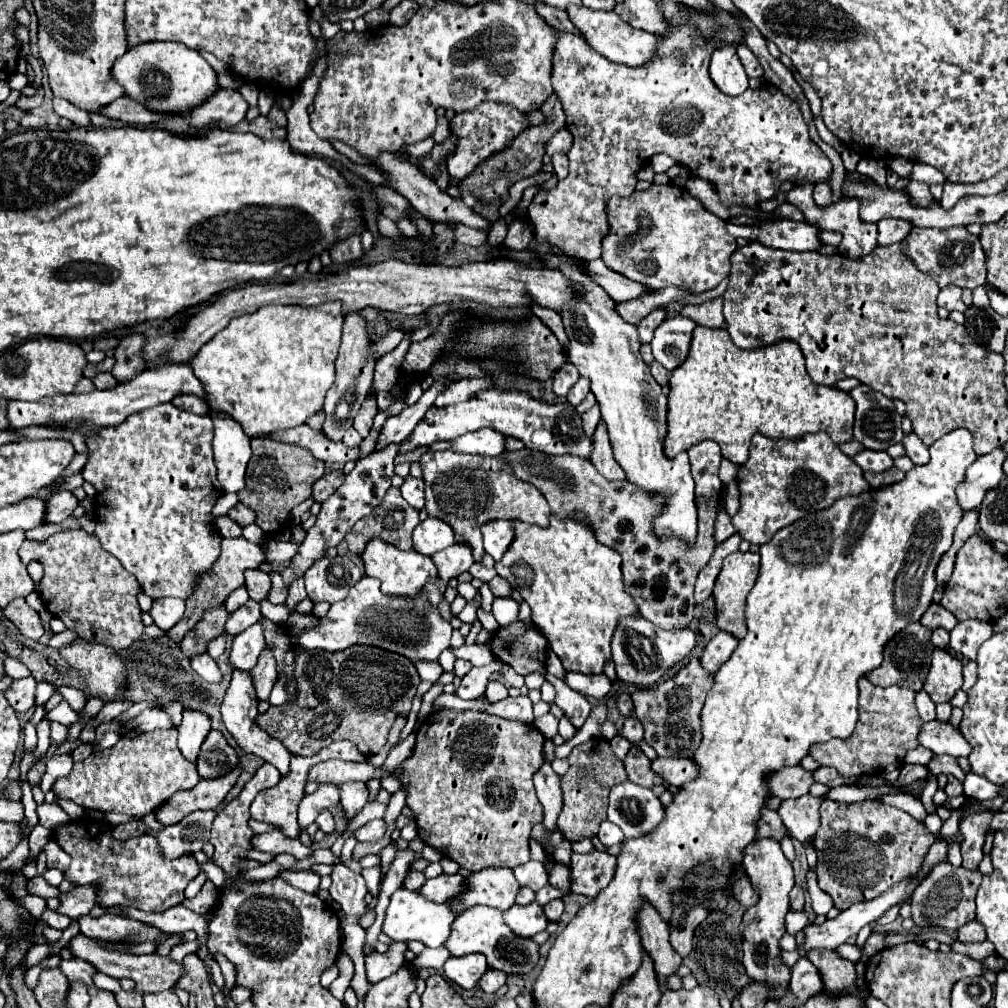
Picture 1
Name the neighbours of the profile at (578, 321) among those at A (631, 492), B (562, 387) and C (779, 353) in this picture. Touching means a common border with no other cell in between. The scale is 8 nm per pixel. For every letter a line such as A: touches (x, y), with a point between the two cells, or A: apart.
A: touches (659, 513)
B: touches (575, 366)
C: touches (666, 434)

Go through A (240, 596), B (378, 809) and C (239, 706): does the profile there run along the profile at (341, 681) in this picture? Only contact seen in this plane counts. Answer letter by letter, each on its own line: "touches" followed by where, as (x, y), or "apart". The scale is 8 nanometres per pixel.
A: apart
B: apart
C: touches (271, 735)

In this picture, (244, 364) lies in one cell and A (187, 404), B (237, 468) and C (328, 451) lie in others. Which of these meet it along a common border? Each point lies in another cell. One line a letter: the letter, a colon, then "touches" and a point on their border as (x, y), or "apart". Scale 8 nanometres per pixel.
A: touches (207, 404)
B: touches (235, 420)
C: touches (286, 428)

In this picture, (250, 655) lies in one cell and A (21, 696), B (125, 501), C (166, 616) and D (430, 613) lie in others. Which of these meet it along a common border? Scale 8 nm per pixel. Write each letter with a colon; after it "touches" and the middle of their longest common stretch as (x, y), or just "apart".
A: apart
B: apart
C: apart
D: touches (263, 633)

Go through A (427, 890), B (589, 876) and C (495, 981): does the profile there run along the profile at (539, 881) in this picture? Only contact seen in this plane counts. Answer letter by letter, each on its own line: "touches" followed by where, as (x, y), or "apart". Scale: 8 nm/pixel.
A: apart
B: apart
C: apart

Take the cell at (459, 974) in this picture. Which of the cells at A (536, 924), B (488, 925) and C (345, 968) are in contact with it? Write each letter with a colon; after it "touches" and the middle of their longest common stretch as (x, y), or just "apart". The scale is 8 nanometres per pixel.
A: apart
B: touches (473, 953)
C: apart

